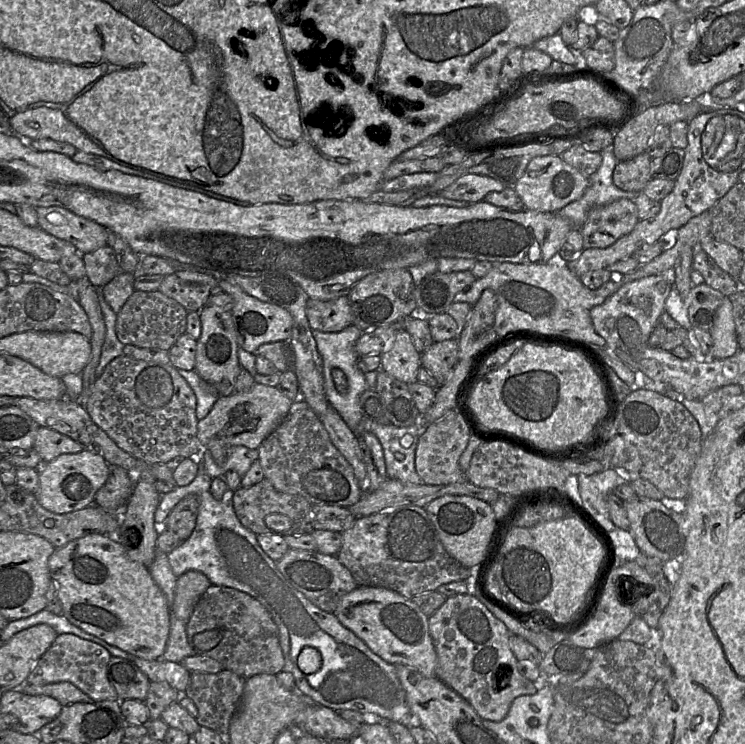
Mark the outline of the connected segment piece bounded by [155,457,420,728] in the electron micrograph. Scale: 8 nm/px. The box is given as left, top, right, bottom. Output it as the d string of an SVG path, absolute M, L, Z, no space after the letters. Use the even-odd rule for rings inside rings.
M199 457L196 478L186 486L176 486L171 492L162 494L155 512L156 530L159 534L165 530L166 520L172 509L184 497L193 495L199 501L196 527L191 536L168 554L174 575L178 578L191 570L200 571L212 584L235 588L259 601L268 610L278 627L279 642L285 659L283 670L294 676L296 690L310 697L315 703L338 713L342 710L354 710L362 714L374 713L384 720L398 722L409 728L420 726L419 720L412 714L407 703L406 693L397 676L396 666L376 655L359 637L344 627L334 613L318 608L285 579L277 568L276 561L262 550L257 535L244 527L238 519L230 496L227 496L226 500L217 500L212 496L210 492L212 478L204 471L200 459L201 457ZM305 647L313 647L321 655L321 667L315 673L306 674L298 666L298 656Z

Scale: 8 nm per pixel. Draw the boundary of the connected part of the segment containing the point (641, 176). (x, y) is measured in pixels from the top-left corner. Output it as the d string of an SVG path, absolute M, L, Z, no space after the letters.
M645 151L619 161L613 171L613 183L624 191L642 192L651 179L651 157Z

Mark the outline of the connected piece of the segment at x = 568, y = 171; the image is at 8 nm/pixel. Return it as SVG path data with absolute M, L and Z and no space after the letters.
M546 155L534 157L513 187L525 209L557 213L571 202L580 199L588 185L589 178L567 164L561 156Z

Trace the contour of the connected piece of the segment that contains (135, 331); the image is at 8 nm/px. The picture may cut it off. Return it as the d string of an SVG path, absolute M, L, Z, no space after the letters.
M135 290L117 314L117 338L124 345L168 351L186 332L187 313L181 304L158 290Z

